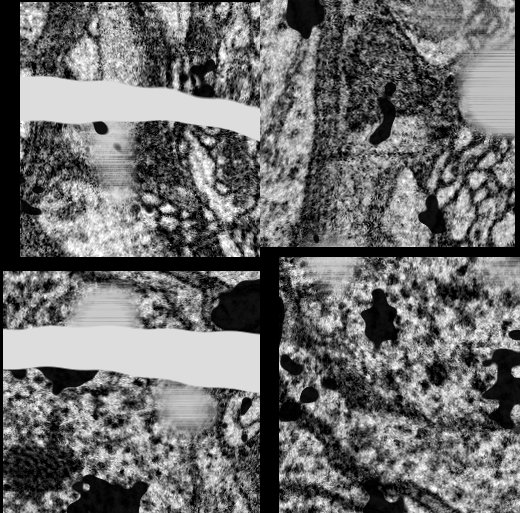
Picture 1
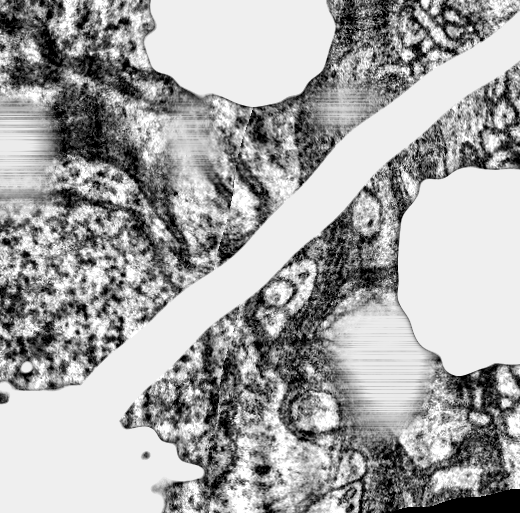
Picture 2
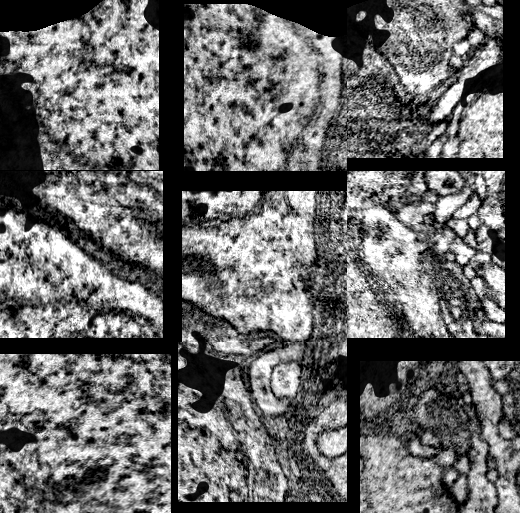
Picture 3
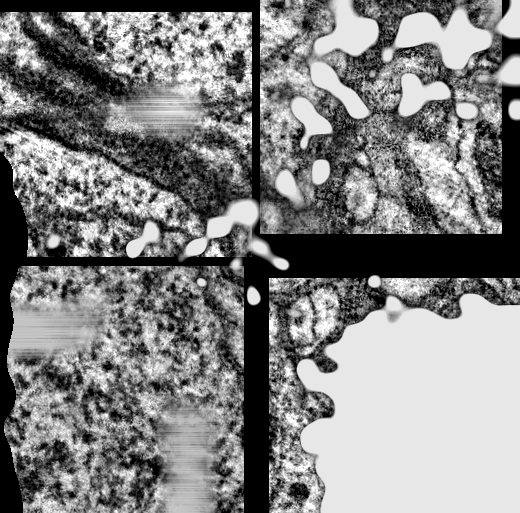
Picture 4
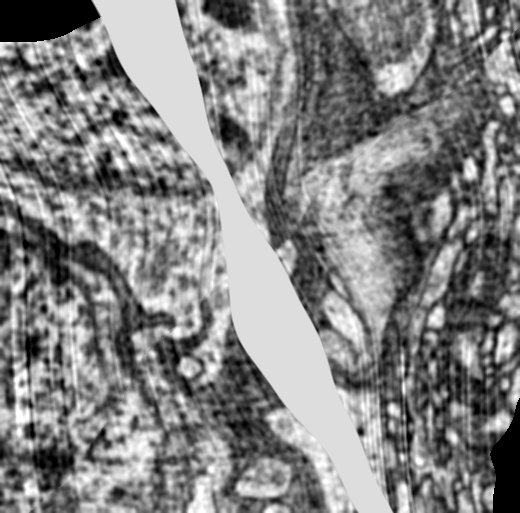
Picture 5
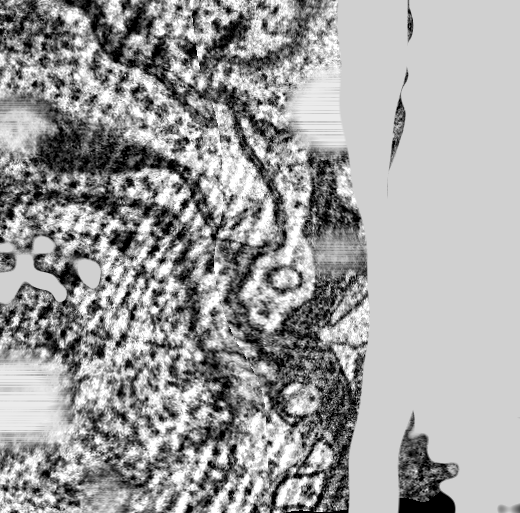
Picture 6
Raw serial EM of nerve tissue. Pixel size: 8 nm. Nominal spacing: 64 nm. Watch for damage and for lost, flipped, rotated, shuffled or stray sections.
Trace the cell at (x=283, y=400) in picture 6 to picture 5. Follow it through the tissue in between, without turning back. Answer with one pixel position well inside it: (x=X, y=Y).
(x=268, y=478)

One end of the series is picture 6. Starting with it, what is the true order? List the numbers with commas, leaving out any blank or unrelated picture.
6, 2, 4, 3, 1, 5

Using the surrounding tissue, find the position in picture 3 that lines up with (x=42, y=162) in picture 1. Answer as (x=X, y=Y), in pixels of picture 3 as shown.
(x=314, y=392)

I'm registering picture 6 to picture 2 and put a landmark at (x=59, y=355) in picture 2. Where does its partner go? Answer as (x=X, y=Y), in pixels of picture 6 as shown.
(x=69, y=355)

